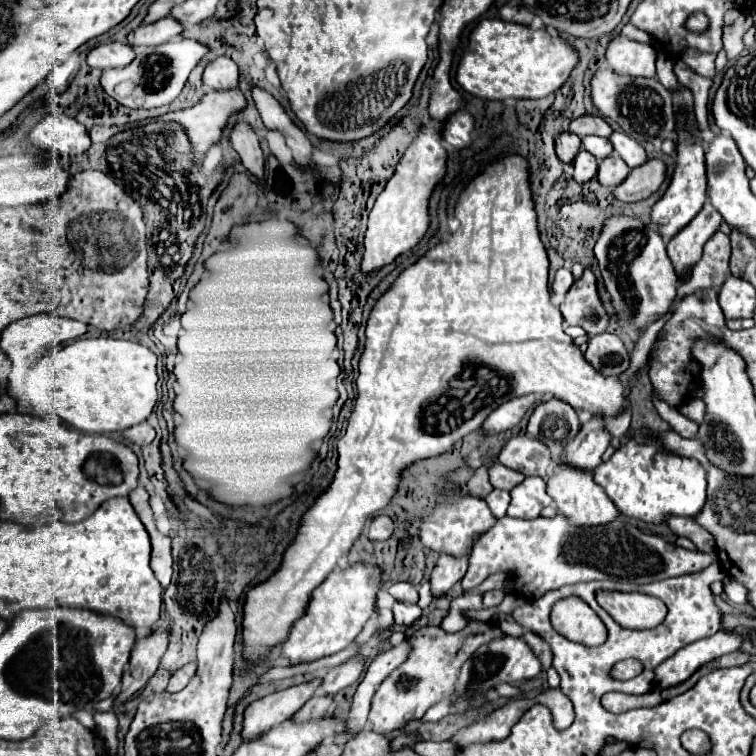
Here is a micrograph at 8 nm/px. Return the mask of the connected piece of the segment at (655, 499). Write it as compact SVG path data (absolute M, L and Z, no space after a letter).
M636 436L620 446L608 462L594 470L594 480L606 490L620 514L646 524L664 524L670 516L696 518L706 502L706 470L702 464L694 458L662 454L650 438Z

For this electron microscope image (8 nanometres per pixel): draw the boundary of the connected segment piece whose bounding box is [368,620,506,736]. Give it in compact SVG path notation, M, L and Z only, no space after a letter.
M470 620L466 628L460 632L444 632L440 626L424 626L406 636L406 642L412 642L412 654L398 666L376 690L372 698L372 710L368 720L372 722L372 730L388 736L392 730L402 728L408 720L418 720L424 712L438 704L442 698L448 698L454 692L454 684L460 672L460 666L472 656L472 652L496 638L504 638L506 634L498 624Z

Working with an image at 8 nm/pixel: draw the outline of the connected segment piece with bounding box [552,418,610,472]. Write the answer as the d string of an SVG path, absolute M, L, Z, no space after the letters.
M592 418L590 422L586 422L580 434L552 460L556 464L566 464L584 472L592 472L602 462L602 454L610 444L610 434L604 432L602 426L604 422L600 418Z

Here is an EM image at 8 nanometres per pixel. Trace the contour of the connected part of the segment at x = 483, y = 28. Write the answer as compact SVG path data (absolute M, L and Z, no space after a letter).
M484 18L470 34L470 44L460 58L456 80L466 92L486 100L544 98L570 78L578 60L578 50L564 38L550 36L546 28L534 30L516 22Z

